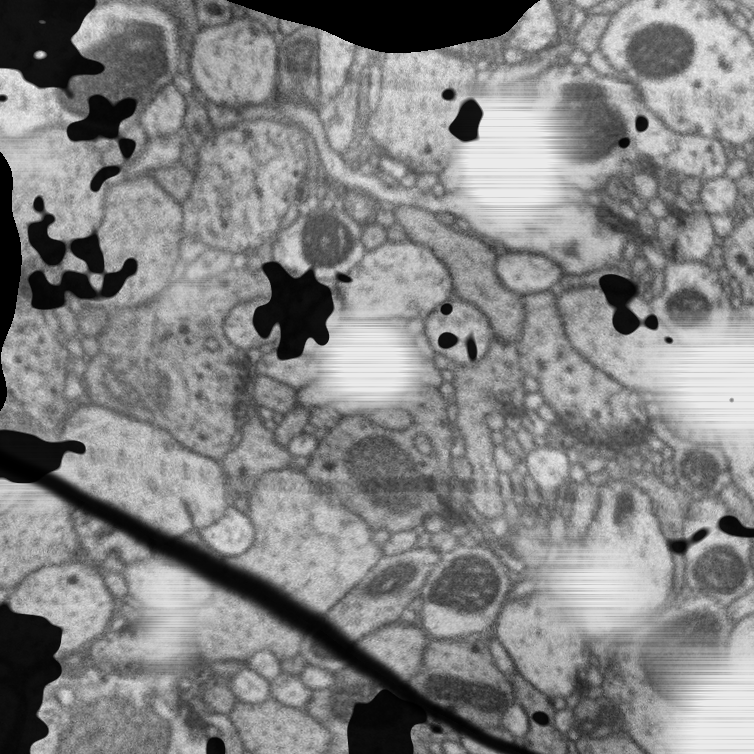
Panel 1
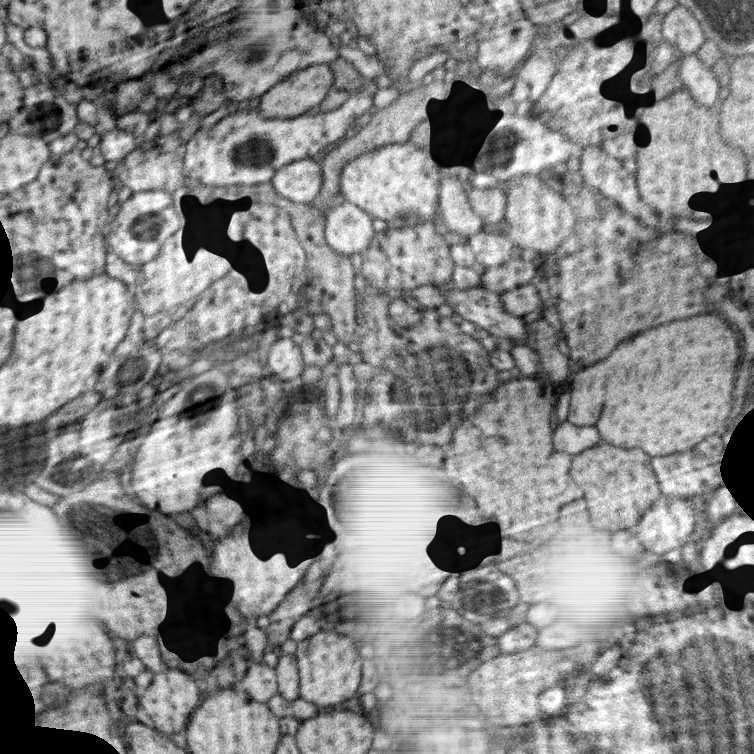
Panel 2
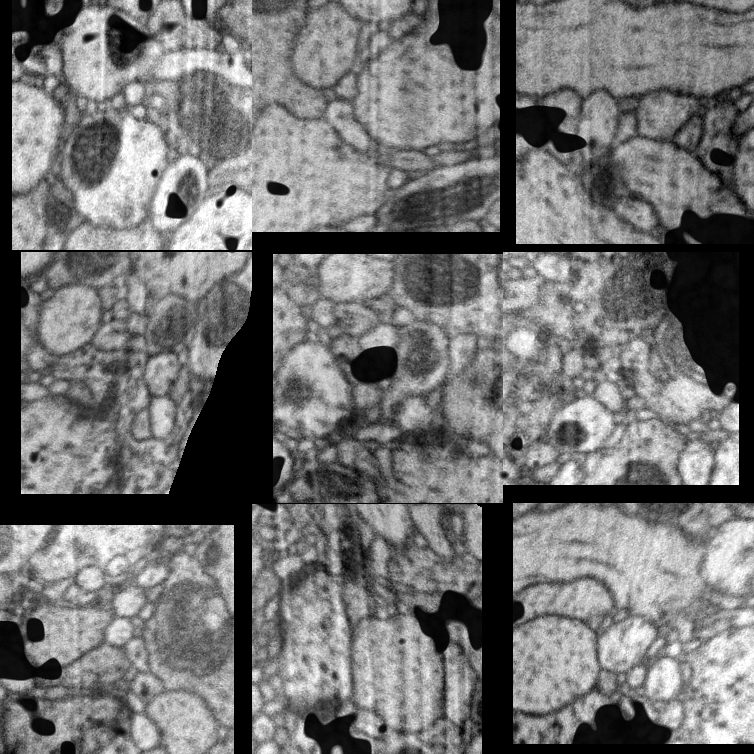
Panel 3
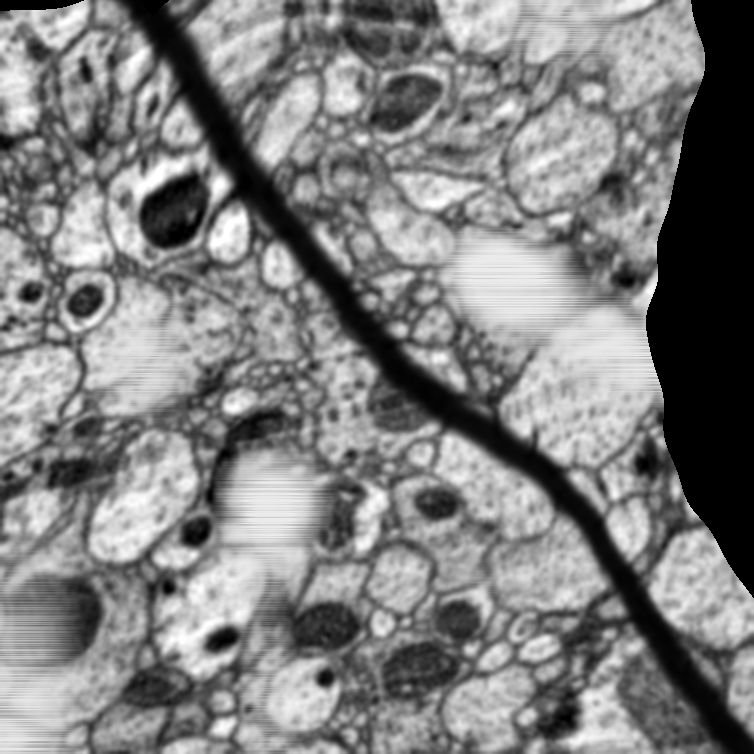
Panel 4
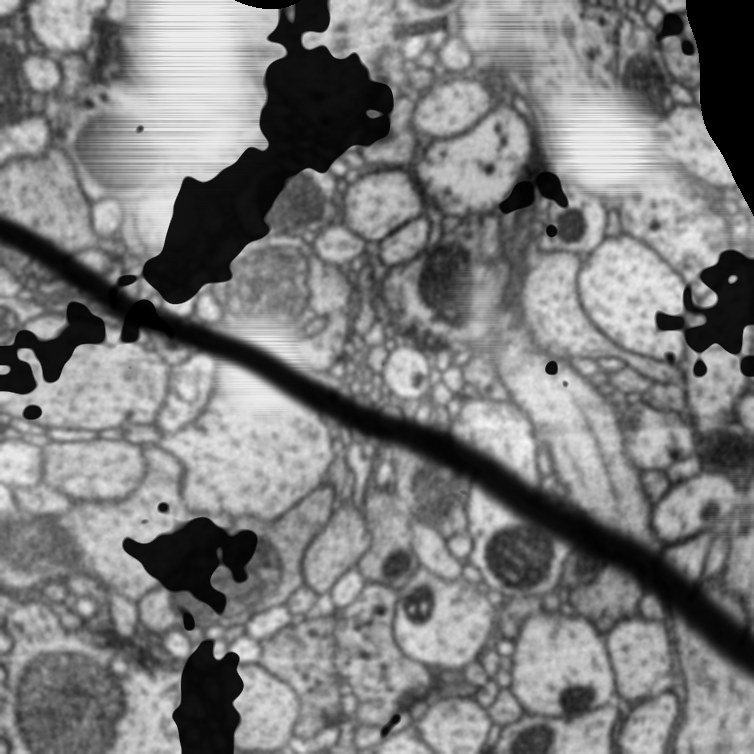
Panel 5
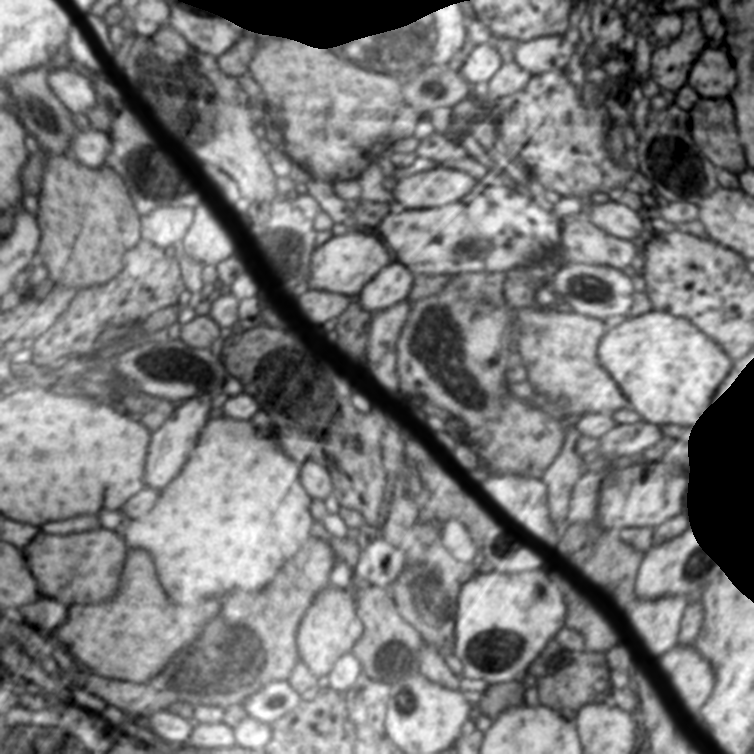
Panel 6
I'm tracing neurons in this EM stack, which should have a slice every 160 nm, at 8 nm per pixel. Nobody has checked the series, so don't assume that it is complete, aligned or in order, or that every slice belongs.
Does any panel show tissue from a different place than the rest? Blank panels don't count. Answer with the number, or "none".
none

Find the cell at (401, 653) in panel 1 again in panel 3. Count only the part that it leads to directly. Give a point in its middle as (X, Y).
(187, 728)

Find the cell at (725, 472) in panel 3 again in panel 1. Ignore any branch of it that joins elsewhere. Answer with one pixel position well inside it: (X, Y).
(394, 279)

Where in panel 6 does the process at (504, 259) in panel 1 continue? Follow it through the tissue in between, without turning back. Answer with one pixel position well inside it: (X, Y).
(390, 286)

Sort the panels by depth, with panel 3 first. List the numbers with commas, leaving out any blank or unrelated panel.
3, 5, 6, 4, 2, 1

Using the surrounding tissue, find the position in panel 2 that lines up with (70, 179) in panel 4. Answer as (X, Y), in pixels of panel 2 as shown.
(159, 113)

